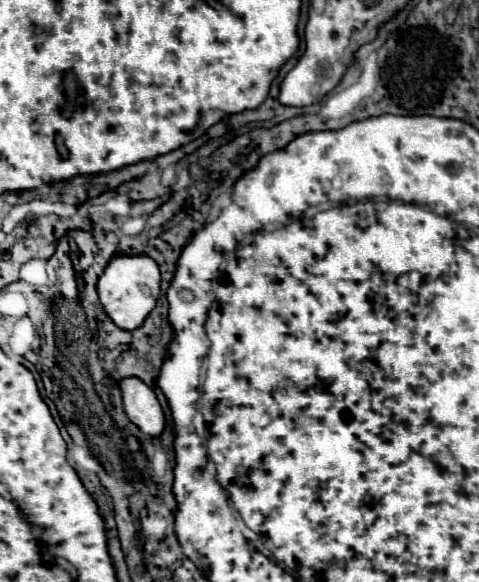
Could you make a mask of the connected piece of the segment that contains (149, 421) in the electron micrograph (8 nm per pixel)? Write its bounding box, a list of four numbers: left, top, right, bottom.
[118,378,164,436]

